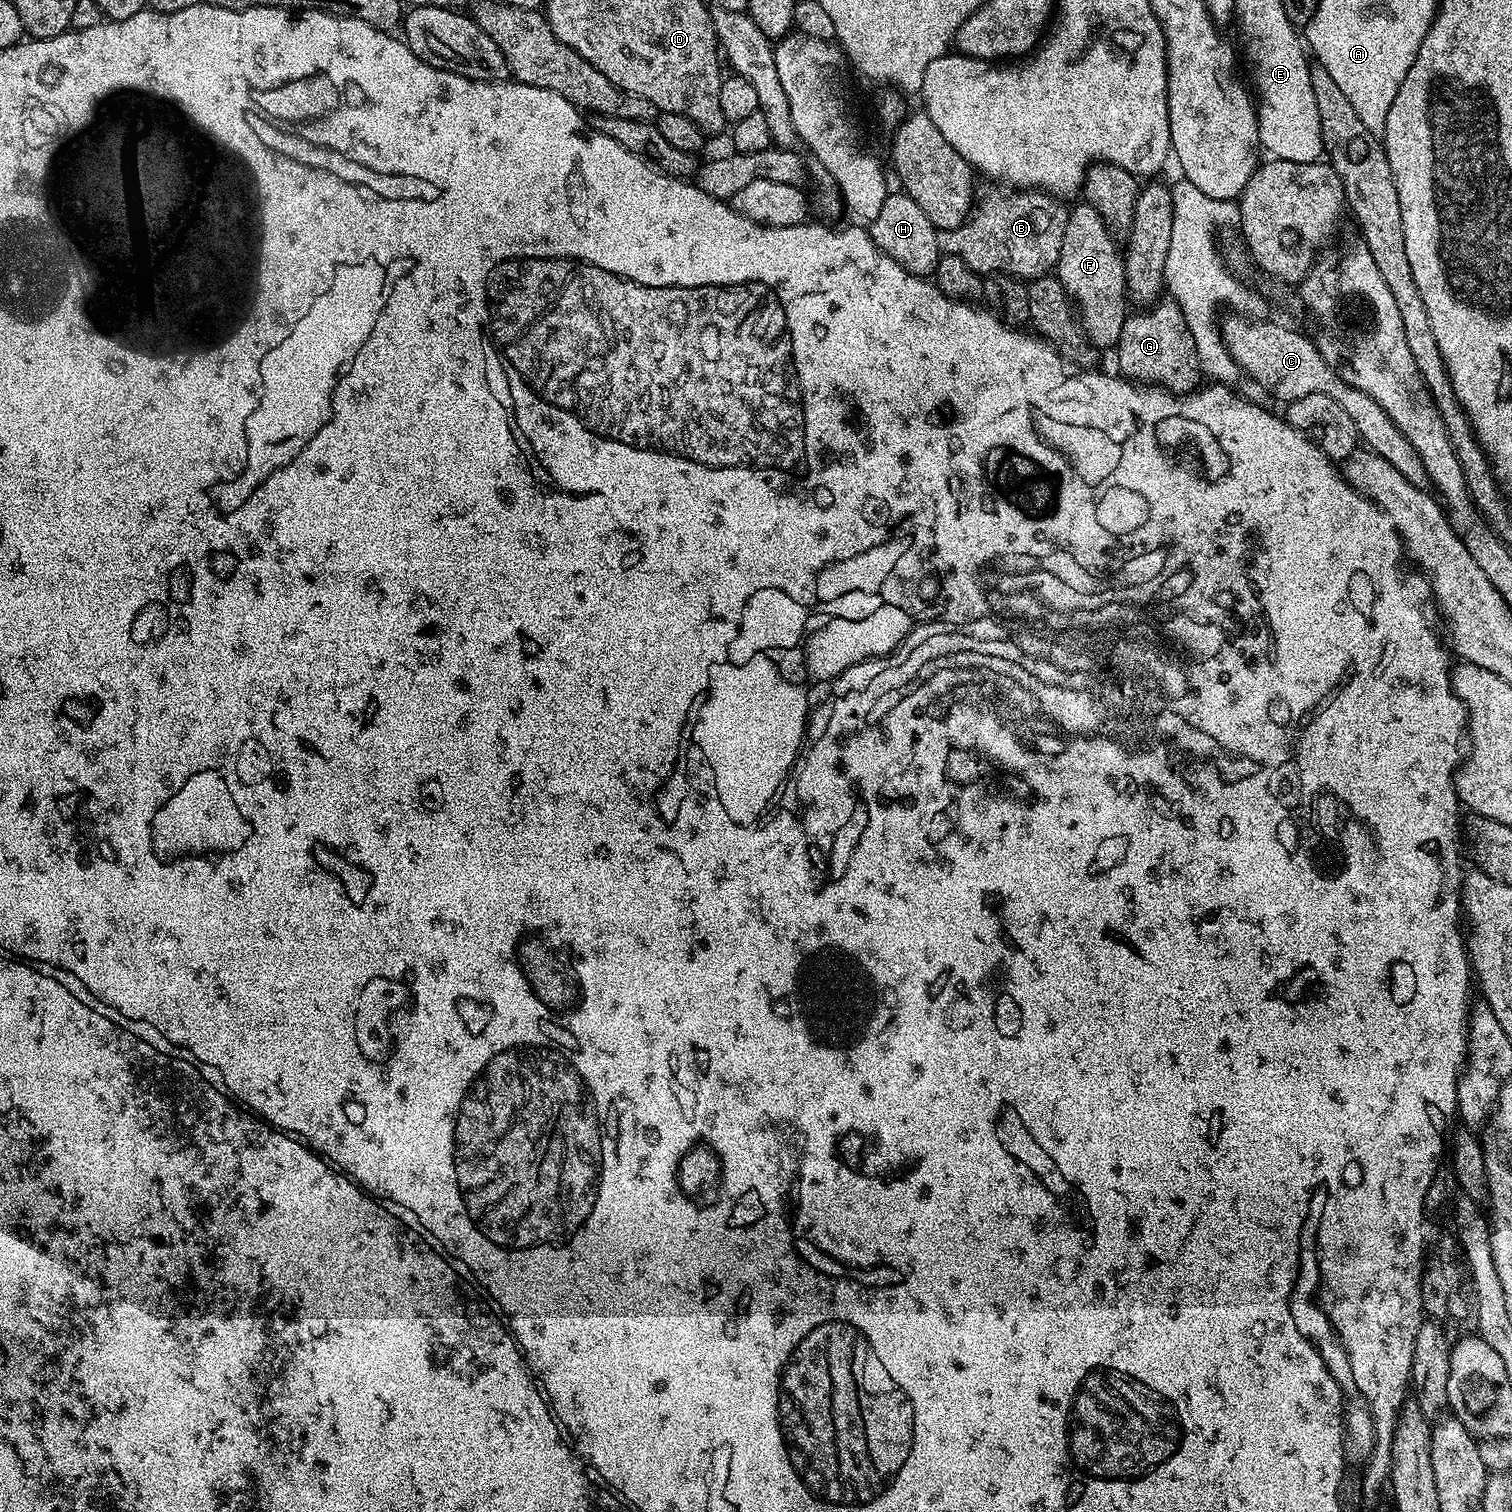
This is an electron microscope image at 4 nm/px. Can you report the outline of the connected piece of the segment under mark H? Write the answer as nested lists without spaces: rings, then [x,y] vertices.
[[[893,191],[886,202],[882,202],[882,211],[878,218],[870,221],[870,235],[878,250],[894,258],[894,262],[898,262],[898,266],[902,266],[910,274],[928,278],[935,273],[942,255],[938,230],[930,222],[930,218],[922,214],[922,206],[918,206],[914,198],[904,195],[903,191]]]

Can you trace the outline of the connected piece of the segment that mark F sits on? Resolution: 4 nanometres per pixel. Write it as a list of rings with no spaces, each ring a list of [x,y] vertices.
[[[1080,202],[1080,205],[1069,211],[1066,222],[1066,234],[1062,234],[1062,254],[1056,263],[1054,274],[1062,282],[1062,286],[1068,291],[1068,295],[1078,305],[1080,323],[1084,325],[1084,335],[1088,337],[1094,348],[1101,350],[1115,349],[1118,338],[1122,334],[1122,322],[1126,315],[1126,297],[1128,287],[1124,277],[1124,256],[1122,248],[1115,244],[1114,233],[1108,223],[1094,210],[1087,202]]]

